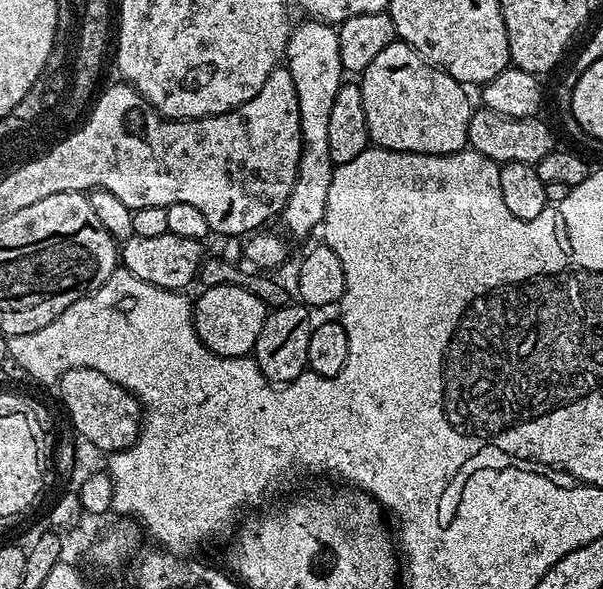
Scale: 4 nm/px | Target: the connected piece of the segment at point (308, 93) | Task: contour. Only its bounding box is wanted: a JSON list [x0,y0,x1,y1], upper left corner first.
[279,20,347,238]

